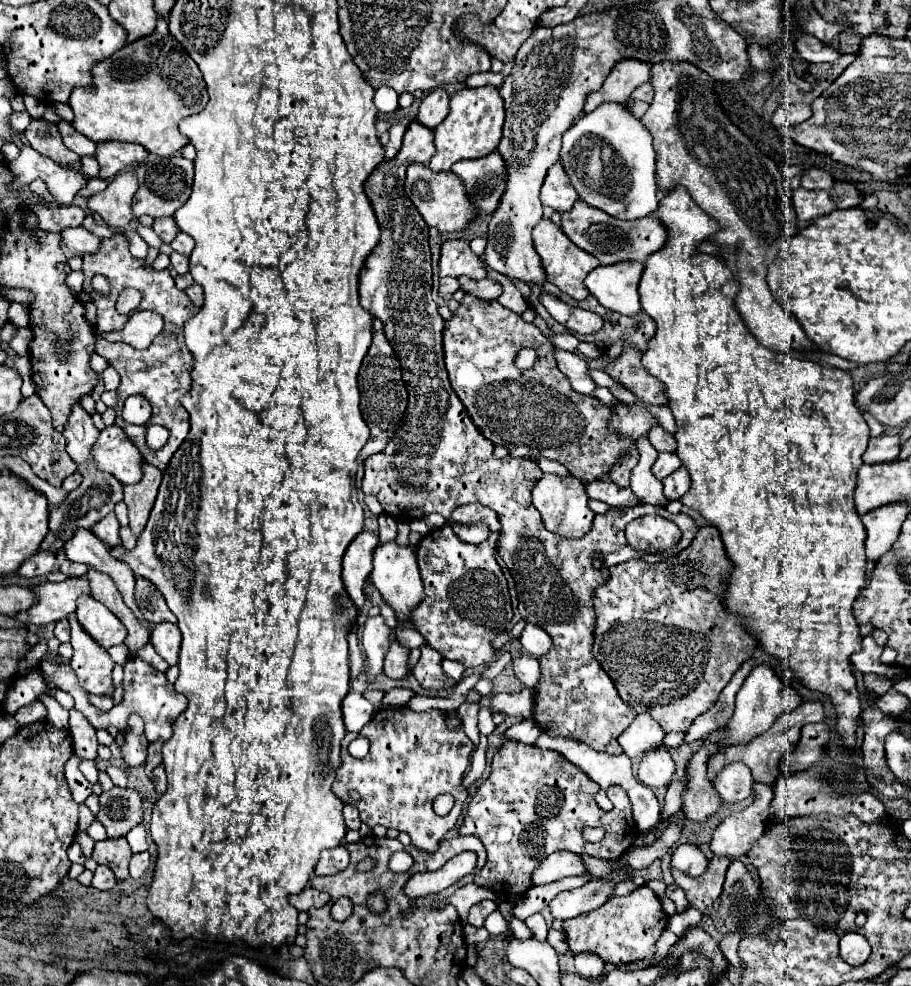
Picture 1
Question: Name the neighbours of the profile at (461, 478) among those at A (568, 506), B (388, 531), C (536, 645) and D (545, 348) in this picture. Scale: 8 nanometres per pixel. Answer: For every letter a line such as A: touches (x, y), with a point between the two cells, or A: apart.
A: touches (561, 534)
B: touches (390, 515)
C: touches (547, 633)
D: touches (457, 394)

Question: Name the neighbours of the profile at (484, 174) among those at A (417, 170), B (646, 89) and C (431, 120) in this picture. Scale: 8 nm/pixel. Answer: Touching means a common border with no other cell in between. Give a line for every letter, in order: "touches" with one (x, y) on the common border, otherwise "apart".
A: touches (465, 191)
B: apart
C: apart

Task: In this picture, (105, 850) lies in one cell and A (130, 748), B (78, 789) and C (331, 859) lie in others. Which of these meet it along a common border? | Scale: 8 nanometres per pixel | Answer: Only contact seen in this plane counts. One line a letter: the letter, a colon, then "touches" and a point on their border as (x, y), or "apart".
A: apart
B: apart
C: apart

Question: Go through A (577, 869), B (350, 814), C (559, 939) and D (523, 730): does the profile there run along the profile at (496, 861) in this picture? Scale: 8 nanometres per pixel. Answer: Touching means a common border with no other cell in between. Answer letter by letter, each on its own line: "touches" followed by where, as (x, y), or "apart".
A: touches (549, 855)
B: apart
C: apart
D: touches (519, 741)

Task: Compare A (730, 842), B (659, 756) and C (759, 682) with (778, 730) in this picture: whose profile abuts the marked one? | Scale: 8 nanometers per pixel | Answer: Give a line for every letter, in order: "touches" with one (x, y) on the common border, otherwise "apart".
A: touches (763, 782)
B: apart
C: touches (761, 732)

